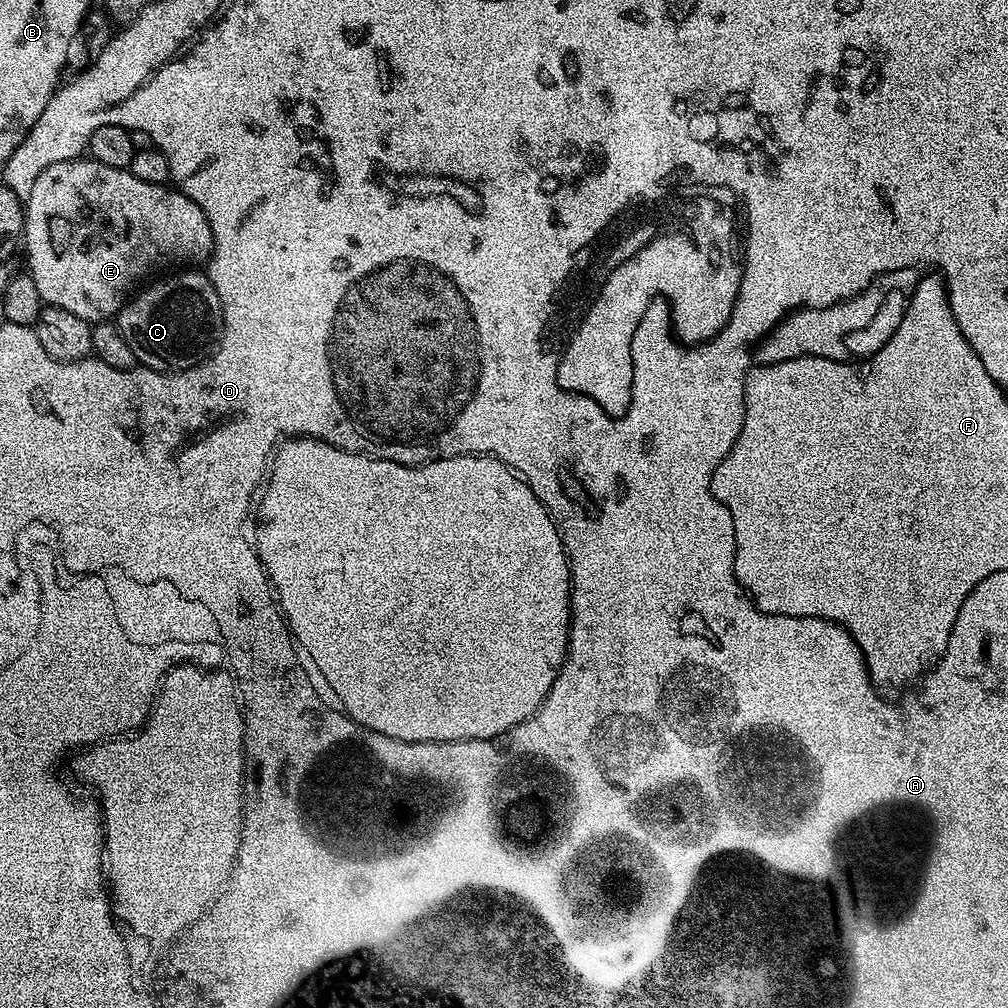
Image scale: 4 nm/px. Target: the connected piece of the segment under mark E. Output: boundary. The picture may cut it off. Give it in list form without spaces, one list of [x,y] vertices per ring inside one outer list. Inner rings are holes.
[[[77,158],[58,162],[54,166],[46,166],[46,170],[42,170],[38,174],[38,178],[34,182],[34,190],[30,190],[24,205],[22,248],[28,251],[27,271],[34,278],[34,286],[38,286],[38,294],[44,299],[45,305],[60,307],[62,310],[69,311],[70,314],[89,322],[108,322],[119,313],[122,305],[129,299],[130,293],[141,283],[139,280],[143,276],[150,275],[155,268],[164,268],[167,264],[180,264],[176,266],[203,265],[212,254],[212,231],[210,224],[206,222],[204,211],[190,197],[175,187],[142,182],[142,178],[134,178],[134,174],[127,168],[102,166],[102,162],[91,158]]]

